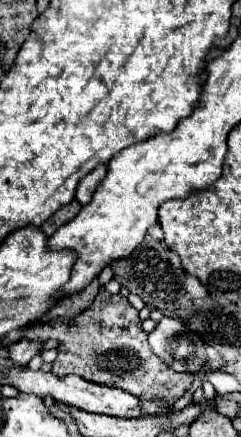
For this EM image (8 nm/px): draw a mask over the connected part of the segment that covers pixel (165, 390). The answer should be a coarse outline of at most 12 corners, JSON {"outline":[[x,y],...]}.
{"outline":[[127,298],[23,330],[59,340],[53,374],[169,406],[195,376],[169,370]]}

